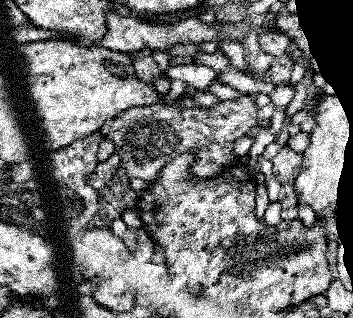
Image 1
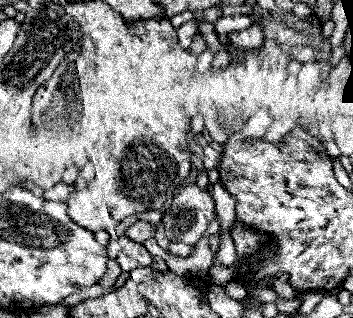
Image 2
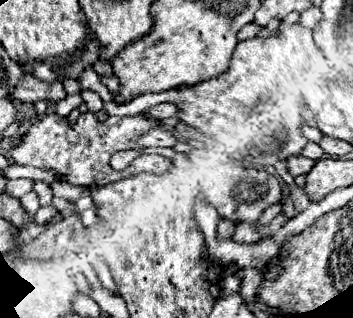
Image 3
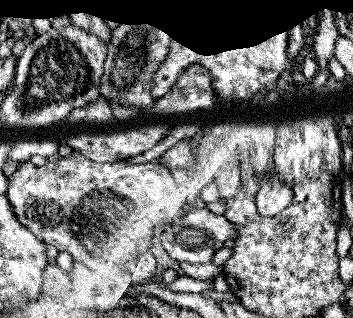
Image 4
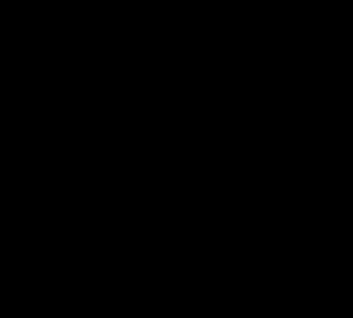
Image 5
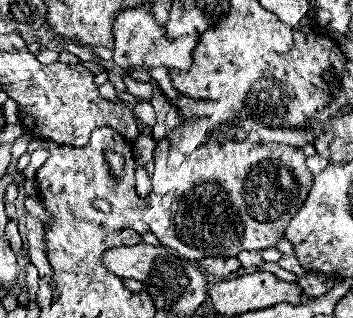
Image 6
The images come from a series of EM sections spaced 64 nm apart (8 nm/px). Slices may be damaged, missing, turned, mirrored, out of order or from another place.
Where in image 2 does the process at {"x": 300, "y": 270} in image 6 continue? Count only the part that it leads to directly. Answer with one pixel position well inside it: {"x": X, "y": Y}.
{"x": 116, "y": 271}

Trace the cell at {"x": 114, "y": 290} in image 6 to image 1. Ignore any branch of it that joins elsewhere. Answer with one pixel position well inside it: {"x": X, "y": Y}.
{"x": 235, "y": 278}

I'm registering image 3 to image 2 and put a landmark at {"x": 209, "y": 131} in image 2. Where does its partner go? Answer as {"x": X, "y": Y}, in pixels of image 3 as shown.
{"x": 174, "y": 136}

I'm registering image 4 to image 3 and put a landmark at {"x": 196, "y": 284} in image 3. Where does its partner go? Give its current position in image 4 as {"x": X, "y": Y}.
{"x": 259, "y": 281}

